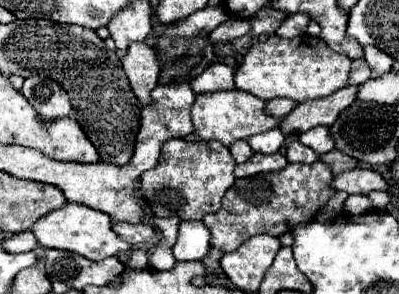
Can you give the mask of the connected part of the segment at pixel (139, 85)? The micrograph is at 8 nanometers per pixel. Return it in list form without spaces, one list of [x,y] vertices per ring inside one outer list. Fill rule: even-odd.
[[[133,42],[127,54],[121,58],[121,66],[131,82],[137,100],[141,104],[149,104],[151,90],[157,86],[161,74],[161,62],[157,58],[157,52],[145,42]]]

